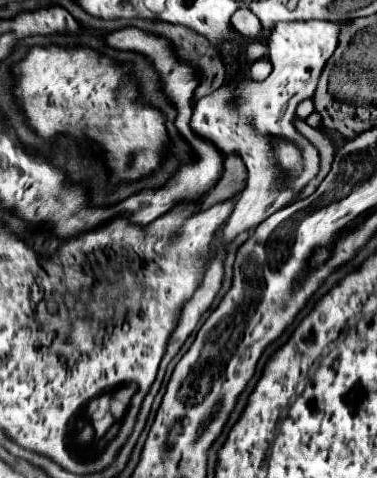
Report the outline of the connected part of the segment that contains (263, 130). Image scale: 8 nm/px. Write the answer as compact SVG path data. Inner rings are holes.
M279 21L273 25L269 33L269 61L273 65L273 71L263 81L229 81L217 91L201 97L195 105L191 127L213 141L223 153L239 151L247 171L247 189L243 195L243 203L249 203L249 197L279 197L283 205L289 205L295 201L299 191L309 183L309 173L297 175L289 187L277 187L273 183L273 163L277 163L277 151L271 149L273 139L285 139L285 143L301 145L299 131L293 125L295 109L303 99L311 99L313 91L317 87L319 75L323 71L325 61L331 57L331 53L337 47L337 35L341 23L331 21ZM237 97L245 99L243 105L237 105Z

